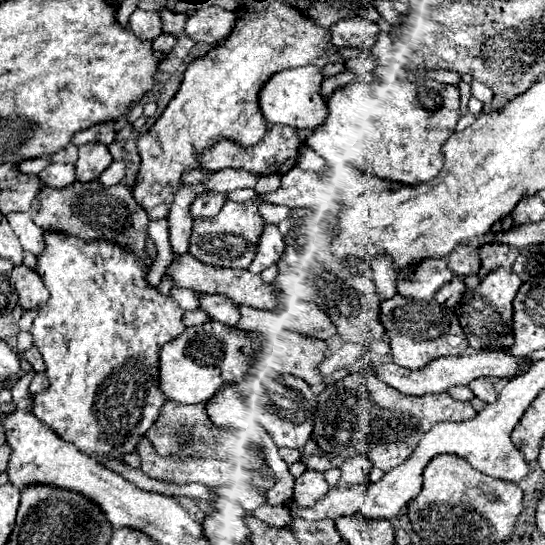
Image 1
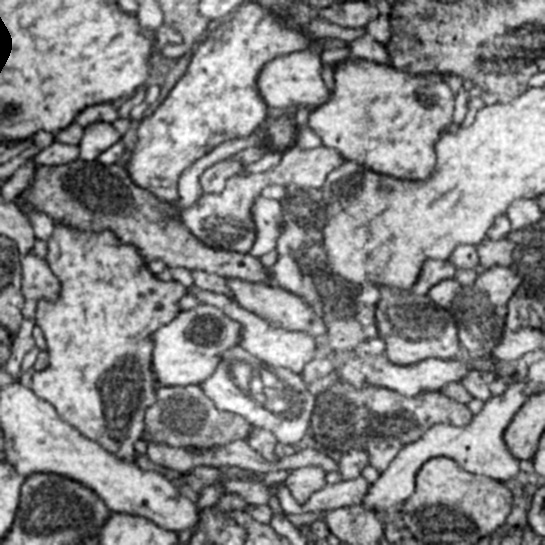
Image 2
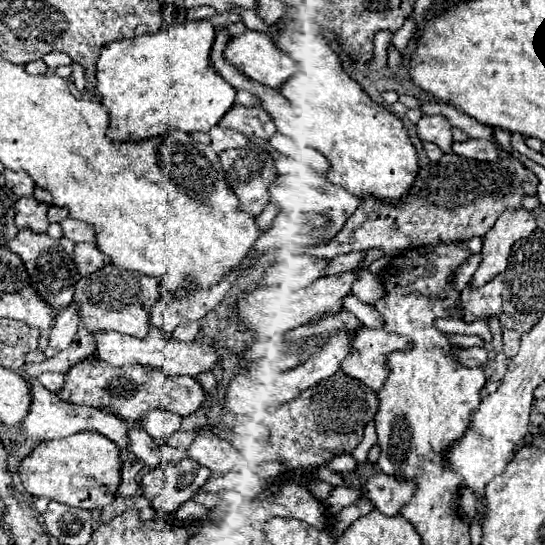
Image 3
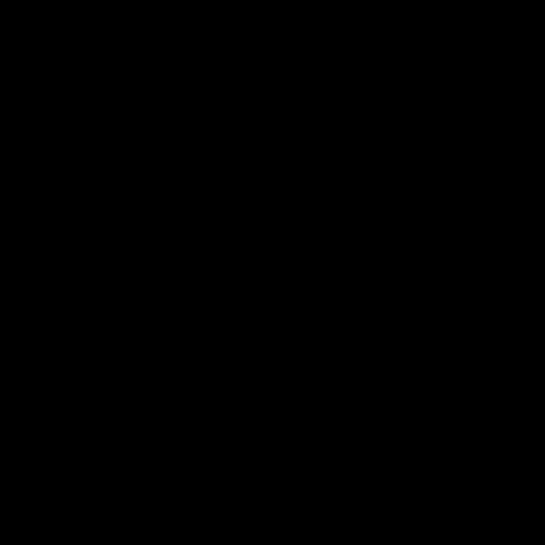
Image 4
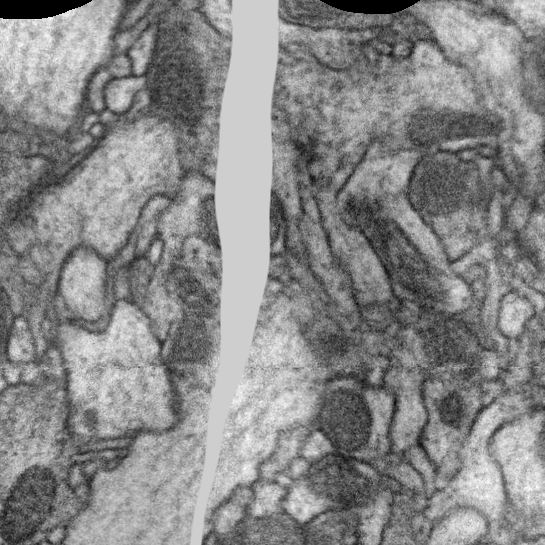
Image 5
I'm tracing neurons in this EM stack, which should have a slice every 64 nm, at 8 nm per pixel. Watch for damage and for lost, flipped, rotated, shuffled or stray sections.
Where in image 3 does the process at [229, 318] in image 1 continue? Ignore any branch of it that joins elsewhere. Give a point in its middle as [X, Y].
[347, 263]

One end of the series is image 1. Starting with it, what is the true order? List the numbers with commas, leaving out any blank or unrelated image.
1, 2, 5, 3

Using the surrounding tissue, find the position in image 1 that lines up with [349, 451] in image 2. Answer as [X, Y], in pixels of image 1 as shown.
[353, 452]

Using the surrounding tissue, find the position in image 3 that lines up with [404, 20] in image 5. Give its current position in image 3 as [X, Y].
[509, 360]

